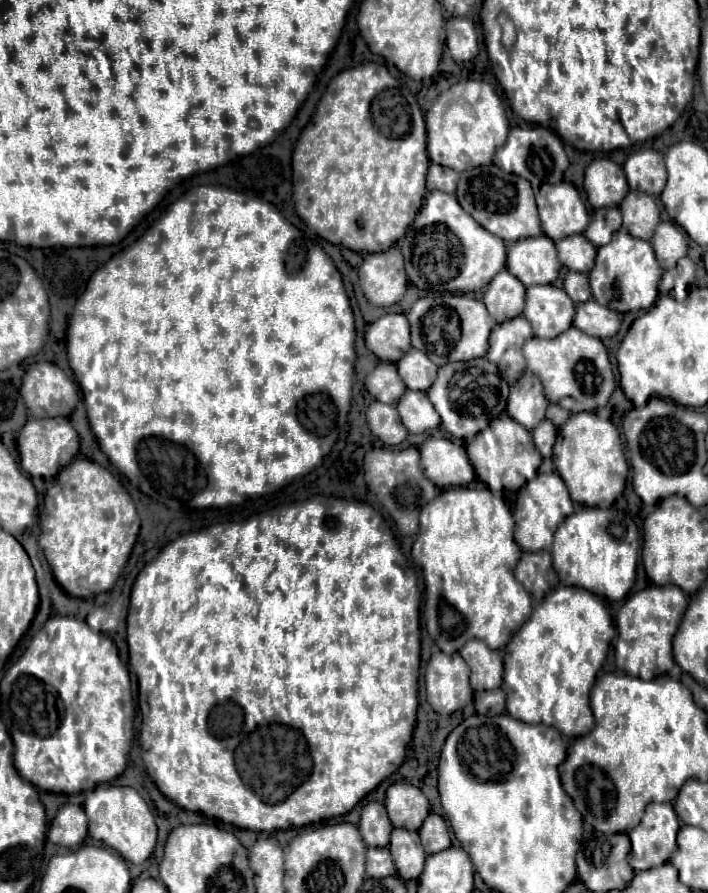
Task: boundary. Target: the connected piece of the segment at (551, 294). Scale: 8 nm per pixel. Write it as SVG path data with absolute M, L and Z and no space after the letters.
M529 286L523 316L531 322L535 336L553 338L571 326L575 304L557 286Z

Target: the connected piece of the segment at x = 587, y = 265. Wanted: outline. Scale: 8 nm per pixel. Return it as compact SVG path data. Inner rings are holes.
M583 234L567 236L565 240L557 242L557 254L561 264L565 264L569 270L587 274L593 268L593 260L597 254L597 248L585 240Z

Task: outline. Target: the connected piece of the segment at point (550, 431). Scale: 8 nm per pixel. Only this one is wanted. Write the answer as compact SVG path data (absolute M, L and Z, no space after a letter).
M543 420L537 428L531 430L531 434L533 434L533 442L535 442L537 450L541 452L541 456L551 458L551 448L557 438L557 428L549 420Z

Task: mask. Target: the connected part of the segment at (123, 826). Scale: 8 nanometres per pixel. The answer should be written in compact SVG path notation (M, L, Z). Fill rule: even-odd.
M99 784L95 790L87 792L85 798L85 814L89 818L91 838L101 840L131 864L143 864L153 854L157 844L157 826L149 806L137 790L127 786Z

